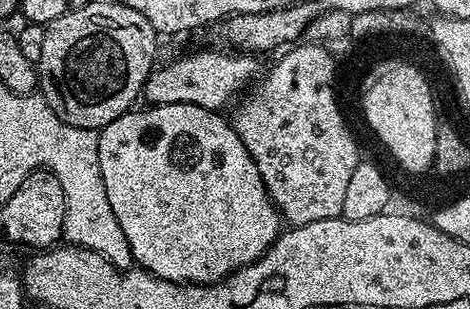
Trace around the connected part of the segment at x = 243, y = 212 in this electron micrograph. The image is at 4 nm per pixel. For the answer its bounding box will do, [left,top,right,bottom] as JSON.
[98,104,280,284]

